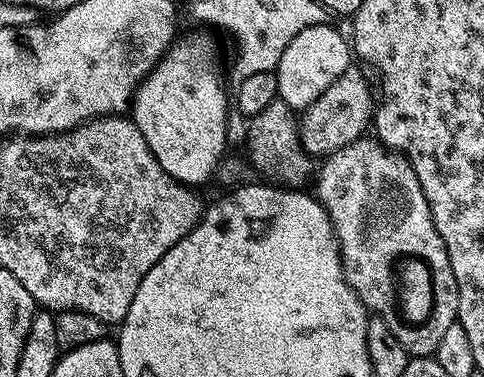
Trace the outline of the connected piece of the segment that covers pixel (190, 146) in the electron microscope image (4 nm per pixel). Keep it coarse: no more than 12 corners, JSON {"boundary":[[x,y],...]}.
{"boundary":[[178,36],[133,93],[159,167],[207,184],[226,156],[216,43]]}

